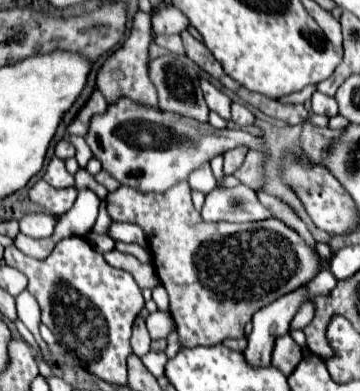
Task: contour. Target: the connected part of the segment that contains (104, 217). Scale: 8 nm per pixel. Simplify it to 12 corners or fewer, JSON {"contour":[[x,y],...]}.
{"contour":[[105,202],[99,208],[99,218],[89,234],[109,234],[111,218],[105,210]]}

